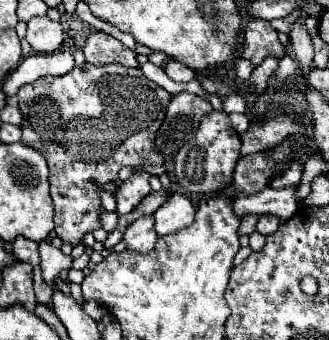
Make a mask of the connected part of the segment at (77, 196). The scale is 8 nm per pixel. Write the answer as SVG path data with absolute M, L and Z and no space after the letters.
M83 64L83 66L75 66L71 72L67 72L65 76L45 76L45 78L39 78L35 80L33 84L25 84L19 88L17 92L17 98L19 98L19 110L23 114L23 124L21 124L21 144L29 146L29 148L35 148L37 152L43 154L43 158L47 160L49 164L49 182L51 182L51 198L53 198L53 204L55 204L55 232L57 236L63 240L63 242L69 242L69 244L77 244L83 240L83 236L87 232L95 232L101 228L101 186L103 184L109 184L113 180L117 180L119 176L119 170L125 168L125 166L131 166L131 168L141 168L145 164L161 164L161 156L157 156L157 152L153 152L153 140L155 140L155 134L165 118L165 108L169 104L169 100L173 98L167 90L163 90L161 86L157 86L155 82L147 80L141 72L141 68L125 68L121 64L107 64L107 66L93 66L93 64Z

